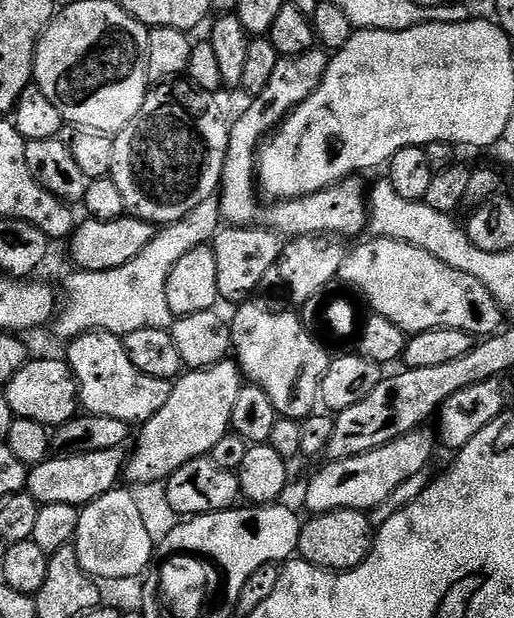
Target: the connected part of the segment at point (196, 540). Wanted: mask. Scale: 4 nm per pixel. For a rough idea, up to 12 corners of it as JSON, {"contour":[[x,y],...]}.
{"contour":[[284,502],[185,519],[155,545],[200,552],[239,601],[255,572],[297,555]]}

